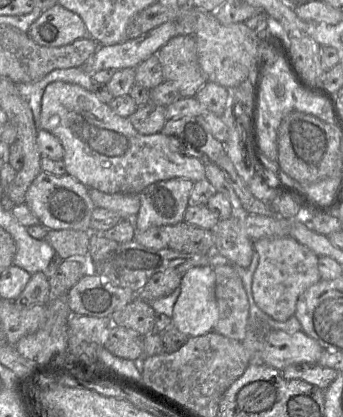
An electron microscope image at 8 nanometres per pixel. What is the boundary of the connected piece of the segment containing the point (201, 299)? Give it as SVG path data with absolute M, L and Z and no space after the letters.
M211 265L190 268L181 278L172 325L188 337L213 331L218 320L215 273Z

